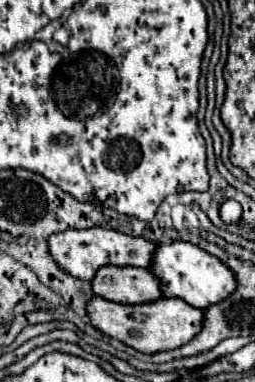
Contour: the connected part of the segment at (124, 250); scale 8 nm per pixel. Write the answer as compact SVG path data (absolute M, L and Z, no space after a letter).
M87 228L87 230L67 230L53 234L49 238L49 252L53 260L67 270L69 274L75 274L77 278L83 280L93 280L99 268L115 264L115 266L137 266L137 268L149 268L153 262L153 254L159 246L151 240L145 240L141 236L133 234L123 234L111 228Z

